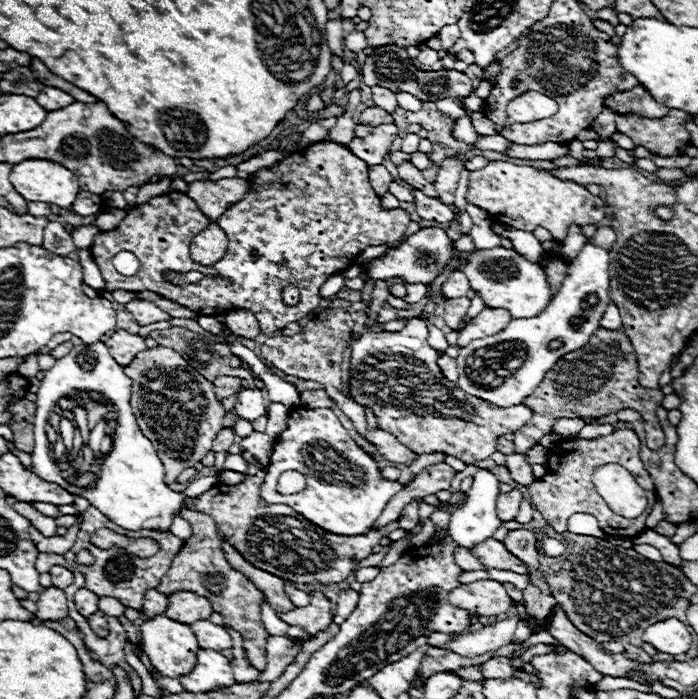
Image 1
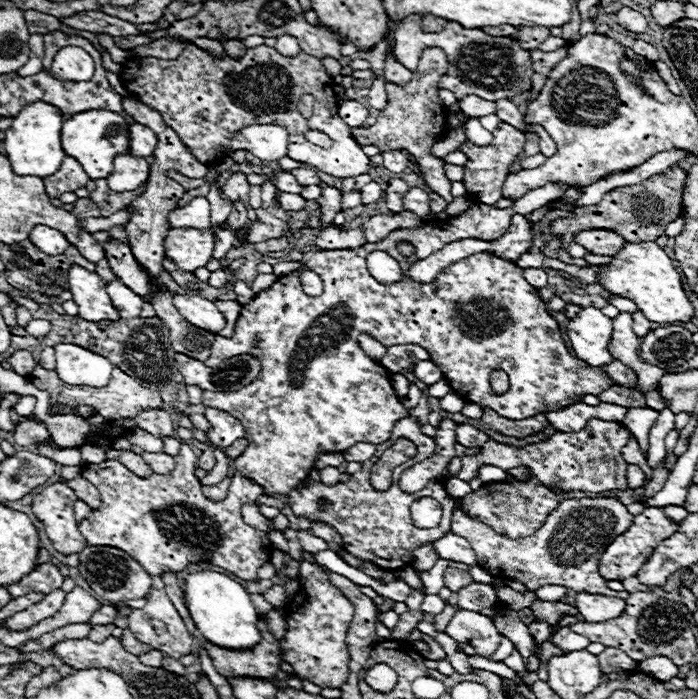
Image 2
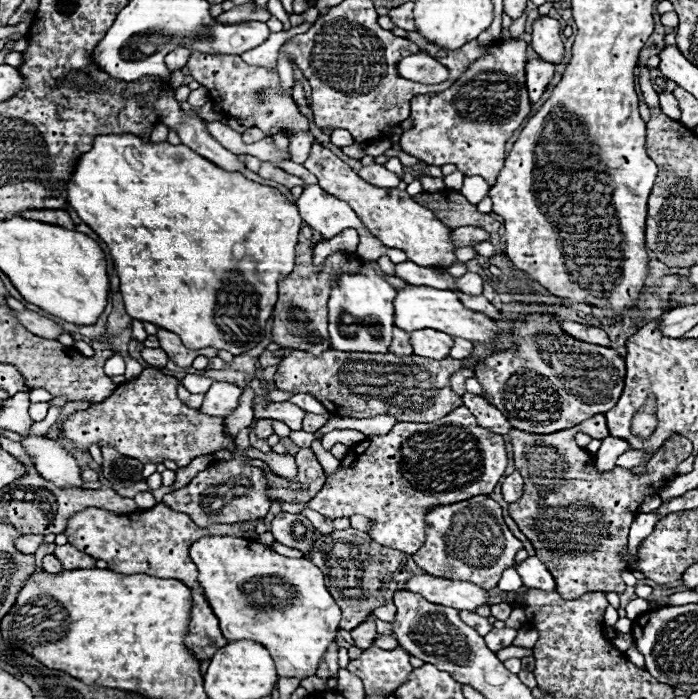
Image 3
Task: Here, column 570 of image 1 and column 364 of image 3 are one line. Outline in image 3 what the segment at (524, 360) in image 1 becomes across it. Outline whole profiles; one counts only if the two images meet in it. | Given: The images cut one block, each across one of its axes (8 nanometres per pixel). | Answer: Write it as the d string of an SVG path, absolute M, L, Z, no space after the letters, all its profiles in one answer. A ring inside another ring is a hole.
M364 260L360 272L340 274L340 282L332 286L332 298L328 300L328 332L330 344L340 352L388 352L392 340L392 298L396 288L384 280L384 272L378 262Z

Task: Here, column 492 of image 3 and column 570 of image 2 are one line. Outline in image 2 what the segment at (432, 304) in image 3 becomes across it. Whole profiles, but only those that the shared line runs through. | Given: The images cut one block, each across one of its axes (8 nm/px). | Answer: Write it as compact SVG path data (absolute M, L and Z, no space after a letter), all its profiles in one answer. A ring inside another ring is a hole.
M582 308L582 312L570 320L568 336L576 358L590 366L602 368L614 358L608 352L612 338L612 320L598 308Z

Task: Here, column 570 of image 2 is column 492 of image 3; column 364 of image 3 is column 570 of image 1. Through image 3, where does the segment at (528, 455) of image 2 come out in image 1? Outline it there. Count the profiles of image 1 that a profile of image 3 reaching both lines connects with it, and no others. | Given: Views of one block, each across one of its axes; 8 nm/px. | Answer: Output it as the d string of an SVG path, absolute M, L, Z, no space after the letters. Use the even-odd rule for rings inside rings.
M614 430L608 436L592 438L592 440L582 440L582 438L560 440L548 450L548 464L546 466L548 466L548 474L542 476L538 484L532 484L528 488L528 498L534 504L534 508L544 516L546 524L550 528L554 528L556 532L560 532L560 534L568 532L568 518L576 512L592 514L600 522L600 528L610 536L630 538L630 536L640 534L646 528L646 518L652 512L652 506L656 502L656 492L654 492L654 486L652 486L652 478L648 476L648 472L640 464L640 442L638 442L636 432L632 432L632 430ZM610 462L616 462L616 464L624 466L634 476L634 480L646 490L648 508L638 518L628 520L628 518L616 516L606 506L606 502L596 494L594 484L592 484L592 470L602 466L602 464L610 464ZM606 528L618 528L618 530L606 530Z

